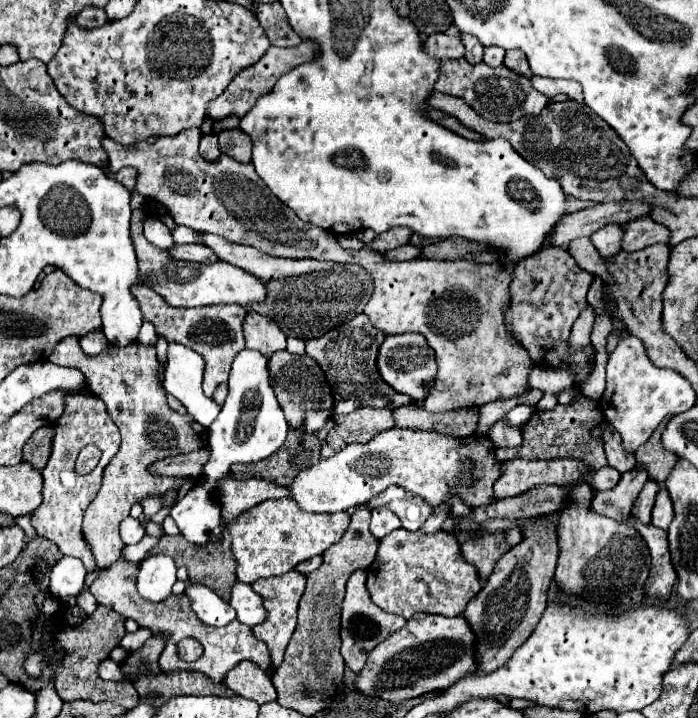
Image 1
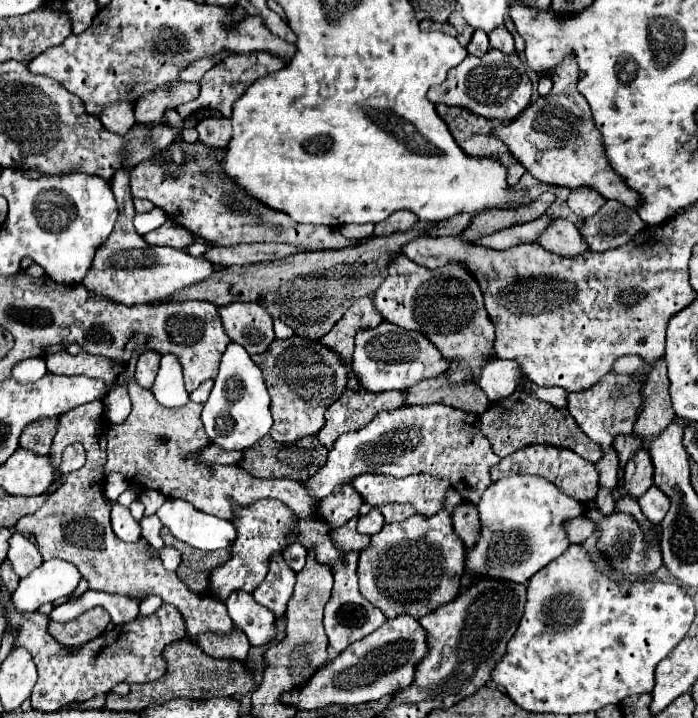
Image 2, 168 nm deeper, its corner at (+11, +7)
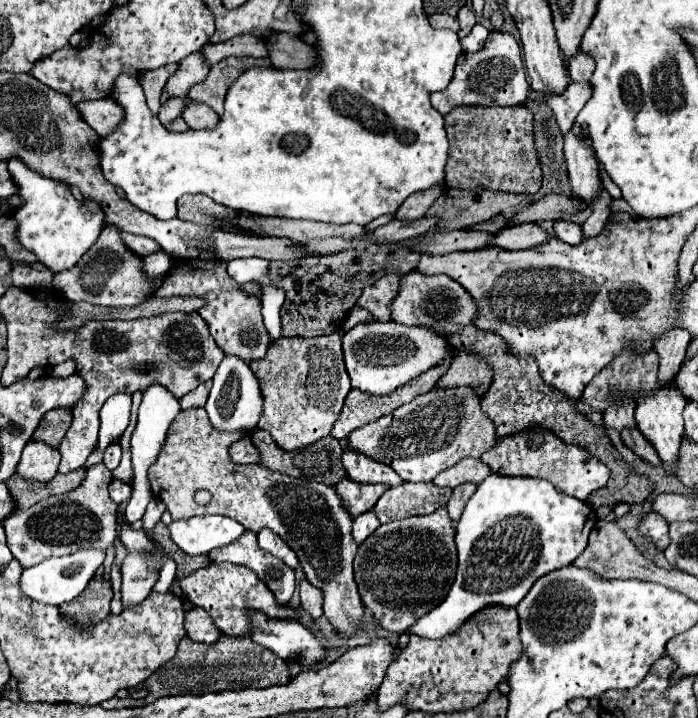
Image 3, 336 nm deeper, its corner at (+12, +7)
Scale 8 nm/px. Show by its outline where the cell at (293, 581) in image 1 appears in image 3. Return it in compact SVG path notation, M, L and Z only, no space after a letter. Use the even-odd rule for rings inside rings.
M246 530L244 536L236 538L228 546L214 548L212 552L208 552L208 558L212 562L230 562L254 570L256 576L274 592L280 604L290 602L294 594L294 588L296 588L294 570L288 568L280 558L264 552L256 544L256 532L252 530Z

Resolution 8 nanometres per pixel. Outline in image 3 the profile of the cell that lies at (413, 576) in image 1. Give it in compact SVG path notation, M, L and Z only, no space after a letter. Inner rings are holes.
M440 508L428 516L412 516L380 524L376 532L358 546L354 578L360 598L372 612L374 622L388 632L402 634L446 598L456 576L456 564L454 524L448 510Z

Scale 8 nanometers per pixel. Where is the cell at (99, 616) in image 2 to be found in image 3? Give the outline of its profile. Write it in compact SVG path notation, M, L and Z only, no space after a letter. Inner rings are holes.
M96 576L90 580L88 588L76 600L62 606L62 612L64 616L70 616L80 626L84 626L102 620L106 614L110 614L110 600L112 584L102 576Z

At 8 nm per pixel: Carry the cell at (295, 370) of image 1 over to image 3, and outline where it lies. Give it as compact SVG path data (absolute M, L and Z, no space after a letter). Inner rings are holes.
M342 332L316 336L312 340L278 338L270 344L264 360L250 364L264 398L258 426L270 432L280 448L298 450L330 434L342 410L344 398L350 392L340 340Z

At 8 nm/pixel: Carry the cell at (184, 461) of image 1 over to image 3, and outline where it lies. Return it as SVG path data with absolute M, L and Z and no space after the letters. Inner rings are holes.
M244 436L242 440L234 442L230 446L230 458L232 462L240 462L240 464L248 464L248 462L258 462L260 460L260 452L258 448L252 444L250 436Z

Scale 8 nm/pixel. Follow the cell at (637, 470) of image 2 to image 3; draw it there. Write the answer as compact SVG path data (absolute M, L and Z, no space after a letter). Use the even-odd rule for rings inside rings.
M624 428L622 430L622 440L624 444L634 450L638 456L642 456L646 462L654 464L654 466L660 466L660 458L658 458L658 452L654 450L654 446L644 438L644 434L638 430L638 428Z

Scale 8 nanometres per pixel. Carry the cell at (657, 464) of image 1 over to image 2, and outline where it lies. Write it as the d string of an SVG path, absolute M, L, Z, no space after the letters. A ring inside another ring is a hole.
M663 360L655 362L655 368L643 386L641 392L643 408L637 414L633 436L643 440L643 448L649 450L651 442L673 422L675 412L671 408L669 398L669 380L667 380L667 368Z

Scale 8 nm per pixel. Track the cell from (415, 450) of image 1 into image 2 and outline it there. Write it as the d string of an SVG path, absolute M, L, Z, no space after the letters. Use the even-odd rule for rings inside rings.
M401 406L391 412L377 414L365 428L341 434L327 454L327 462L315 476L301 482L313 500L321 500L351 484L361 474L389 474L405 478L411 474L429 474L447 478L451 488L461 494L463 502L475 504L491 486L489 470L501 462L489 440L481 436L479 418L449 406Z

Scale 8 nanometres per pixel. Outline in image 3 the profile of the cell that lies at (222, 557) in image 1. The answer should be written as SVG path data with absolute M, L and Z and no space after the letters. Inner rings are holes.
M168 536L160 544L162 544L164 552L176 562L176 578L184 578L190 572L196 572L198 568L204 568L210 564L208 556L184 556L184 552L178 552L178 548L170 544Z

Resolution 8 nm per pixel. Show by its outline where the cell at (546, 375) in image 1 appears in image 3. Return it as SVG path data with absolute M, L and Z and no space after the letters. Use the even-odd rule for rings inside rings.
M376 322L376 324L358 324L352 332L342 336L344 364L350 376L352 388L358 388L368 394L388 394L400 384L410 382L414 376L420 376L438 360L448 358L448 342L428 328L412 328L398 322Z

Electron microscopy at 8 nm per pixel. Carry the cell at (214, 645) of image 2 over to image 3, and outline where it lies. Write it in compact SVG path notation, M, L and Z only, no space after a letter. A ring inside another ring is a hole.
M196 606L186 612L184 630L186 630L188 638L204 642L204 644L214 644L218 640L218 636L222 634L212 624L212 618L208 616L208 612L204 612L204 608L196 608Z

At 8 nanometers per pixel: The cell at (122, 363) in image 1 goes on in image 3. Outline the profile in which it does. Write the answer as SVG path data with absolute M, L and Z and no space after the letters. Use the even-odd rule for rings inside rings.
M204 408L180 412L168 430L168 440L158 460L148 470L154 496L166 504L174 520L222 514L238 520L252 532L258 532L260 528L274 530L296 552L306 578L322 590L324 616L344 634L344 638L352 636L354 626L358 626L364 616L364 606L352 574L352 562L358 548L350 536L352 516L348 516L348 510L342 506L342 500L332 486L272 472L262 464L234 464L228 448L244 436L244 430L216 430ZM196 490L208 490L212 502L208 506L196 504Z

